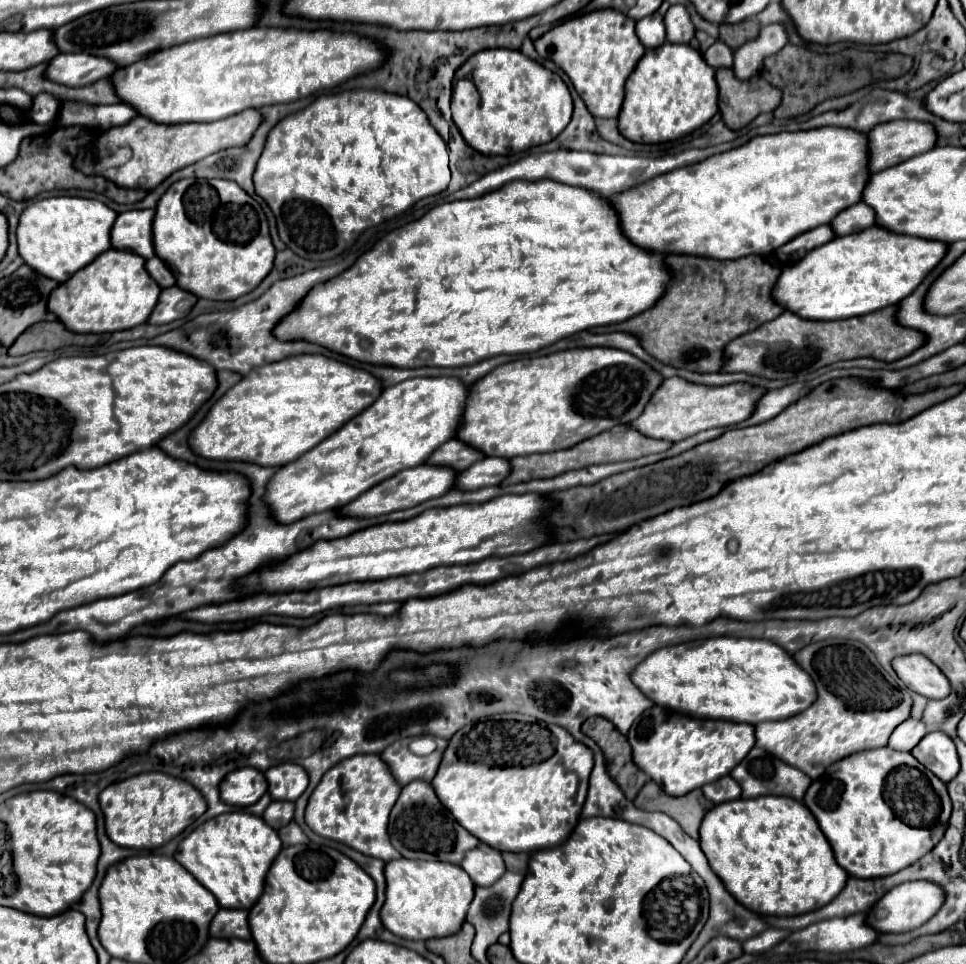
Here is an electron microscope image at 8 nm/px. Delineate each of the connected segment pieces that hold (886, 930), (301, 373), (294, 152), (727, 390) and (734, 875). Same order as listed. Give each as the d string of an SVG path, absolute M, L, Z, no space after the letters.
M919 880L919 882L905 882L895 886L893 890L889 890L881 900L877 900L873 904L873 908L869 910L869 918L865 920L873 930L881 932L881 934L901 934L901 932L909 932L919 928L921 924L925 924L941 906L943 900L943 892L941 888L937 888L937 884L929 884L927 880Z
M319 354L291 356L253 368L243 376L215 402L215 408L211 406L201 424L191 430L187 442L195 454L207 460L253 462L279 468L337 432L379 394L381 386L367 372Z
M357 88L321 94L307 108L277 122L267 136L253 180L255 192L275 214L281 240L301 258L329 260L349 248L363 230L399 216L421 198L443 192L451 172L443 138L413 100L383 90Z
M675 376L661 382L661 386L655 390L649 404L645 406L645 412L637 420L633 420L633 424L629 426L641 432L643 436L649 436L655 440L679 442L687 436L693 436L709 428L733 426L743 422L745 418L749 418L749 412L753 412L753 404L757 402L757 396L761 396L761 392L765 390L757 386L749 386L749 384L699 386Z
M789 796L737 798L717 804L705 814L699 828L699 844L713 872L721 878L727 892L745 908L761 916L799 916L829 904L843 888L849 874L835 862L833 850L819 824L805 804Z

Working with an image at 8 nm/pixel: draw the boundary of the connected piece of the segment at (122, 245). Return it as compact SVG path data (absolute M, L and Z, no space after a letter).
M127 210L119 214L111 230L111 246L139 254L145 260L149 256L155 256L151 242L153 214L153 210Z

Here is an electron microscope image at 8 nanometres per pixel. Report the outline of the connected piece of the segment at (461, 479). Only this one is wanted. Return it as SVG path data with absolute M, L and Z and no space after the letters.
M481 458L477 464L469 466L465 472L459 472L453 488L479 490L485 486L497 486L509 476L509 460L501 458Z

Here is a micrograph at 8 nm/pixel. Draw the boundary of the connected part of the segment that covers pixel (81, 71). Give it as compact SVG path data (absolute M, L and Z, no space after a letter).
M85 52L57 54L55 58L49 60L45 78L65 86L81 86L81 84L93 84L93 80L109 78L109 74L113 74L115 70L117 66L113 66L113 62Z

